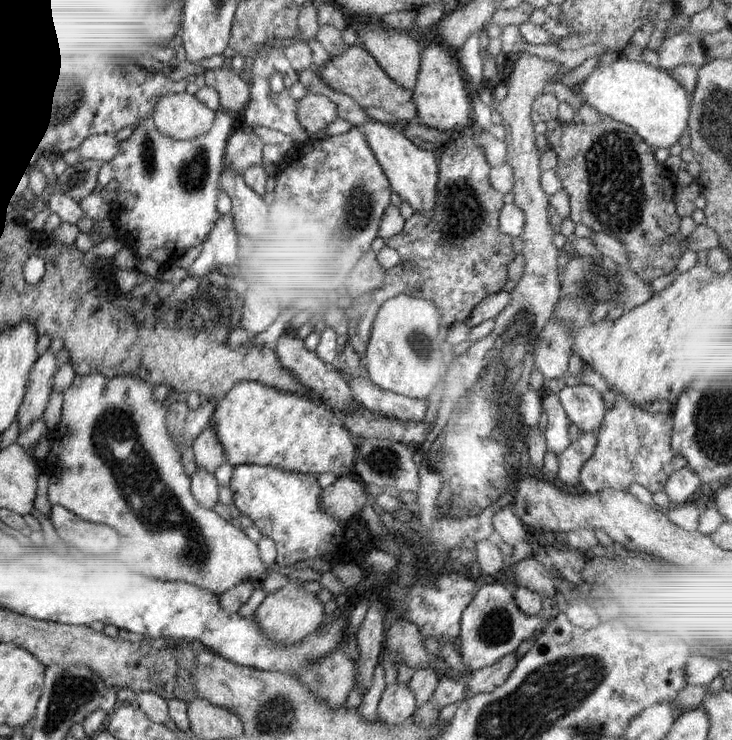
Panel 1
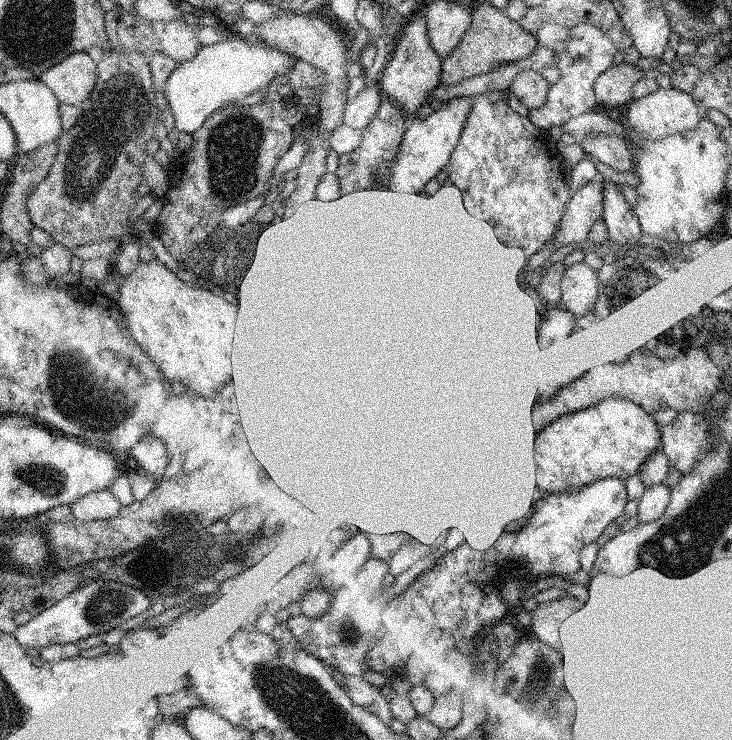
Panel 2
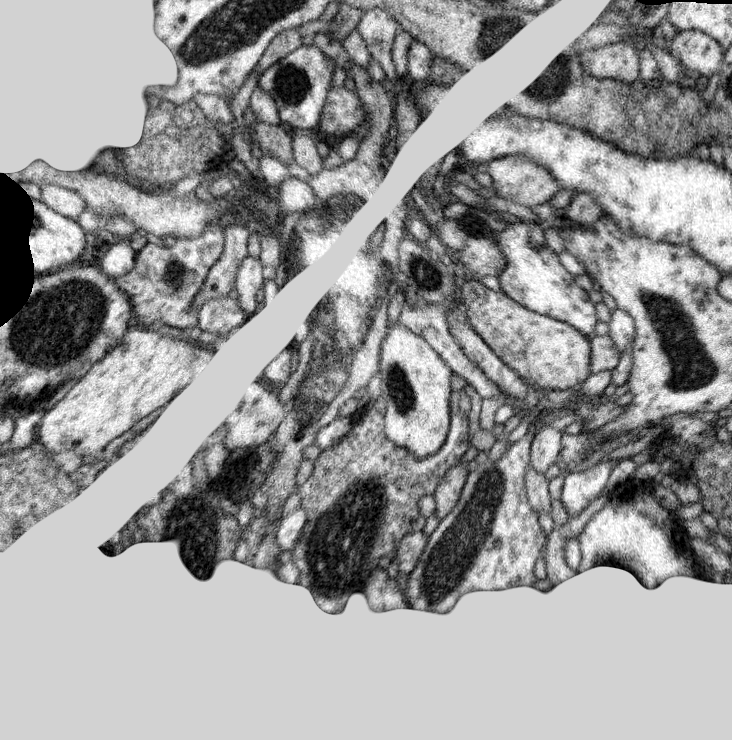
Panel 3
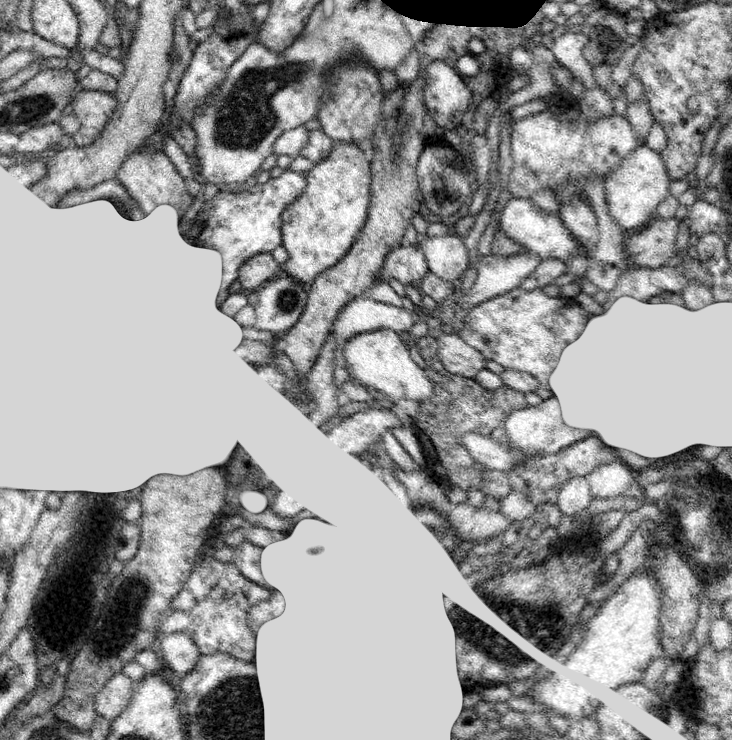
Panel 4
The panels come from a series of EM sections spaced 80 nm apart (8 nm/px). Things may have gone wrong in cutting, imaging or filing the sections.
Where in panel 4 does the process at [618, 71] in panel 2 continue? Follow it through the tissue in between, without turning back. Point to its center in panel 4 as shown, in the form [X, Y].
[651, 247]

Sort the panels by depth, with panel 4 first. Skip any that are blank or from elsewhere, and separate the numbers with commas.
4, 2, 1, 3

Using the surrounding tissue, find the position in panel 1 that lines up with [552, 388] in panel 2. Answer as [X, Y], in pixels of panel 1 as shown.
[307, 373]

